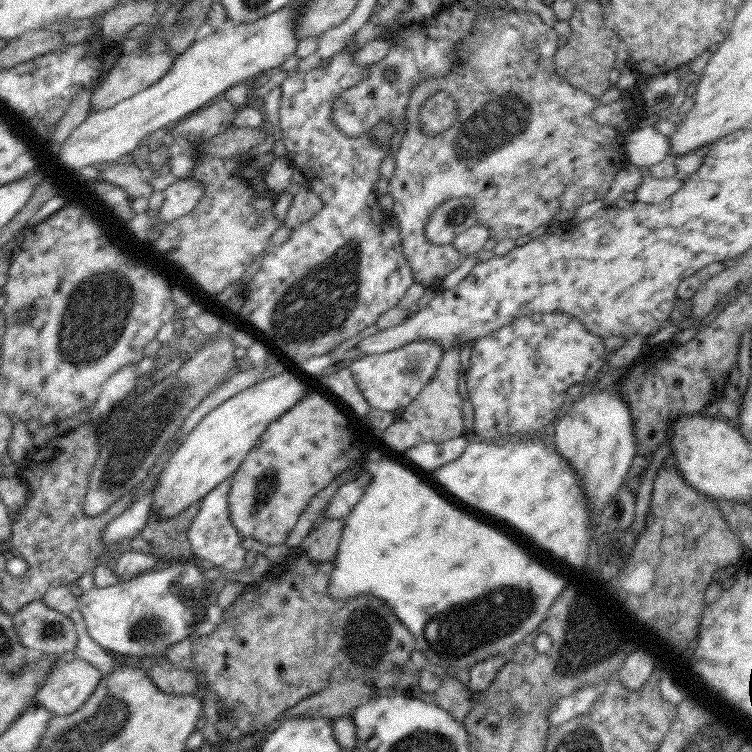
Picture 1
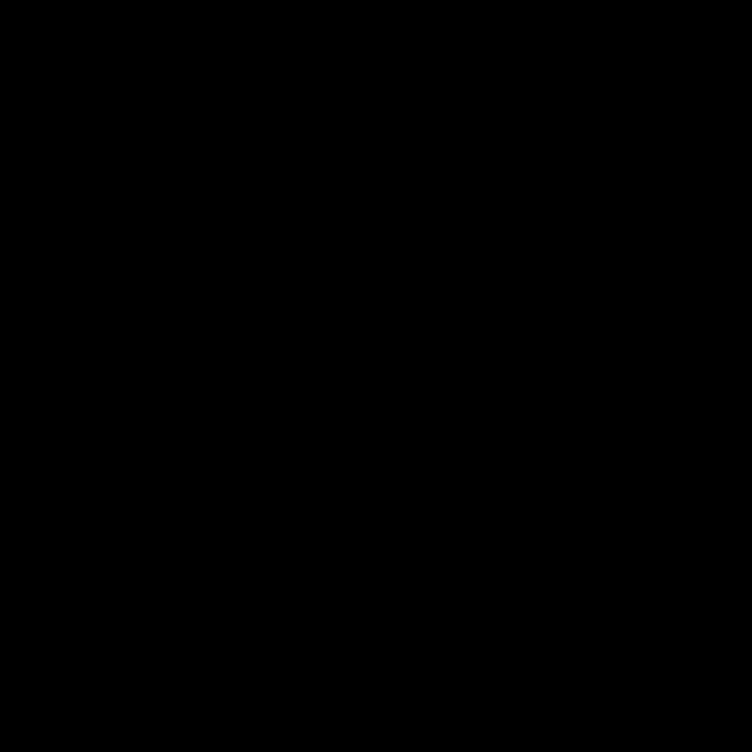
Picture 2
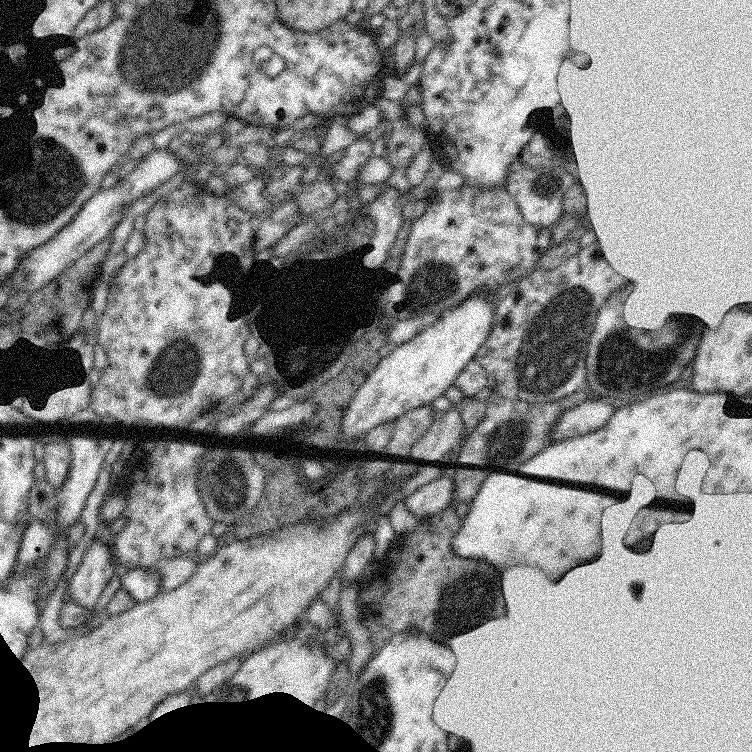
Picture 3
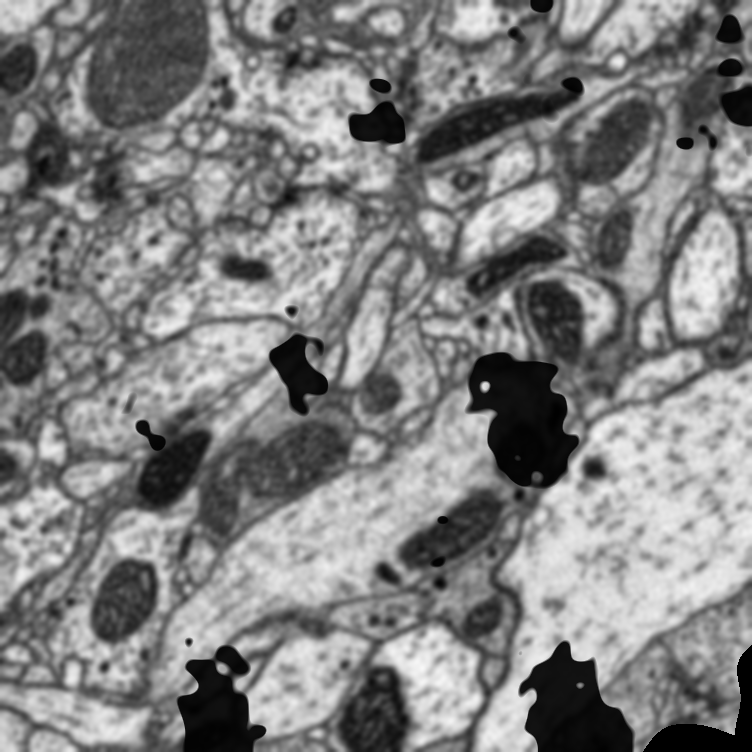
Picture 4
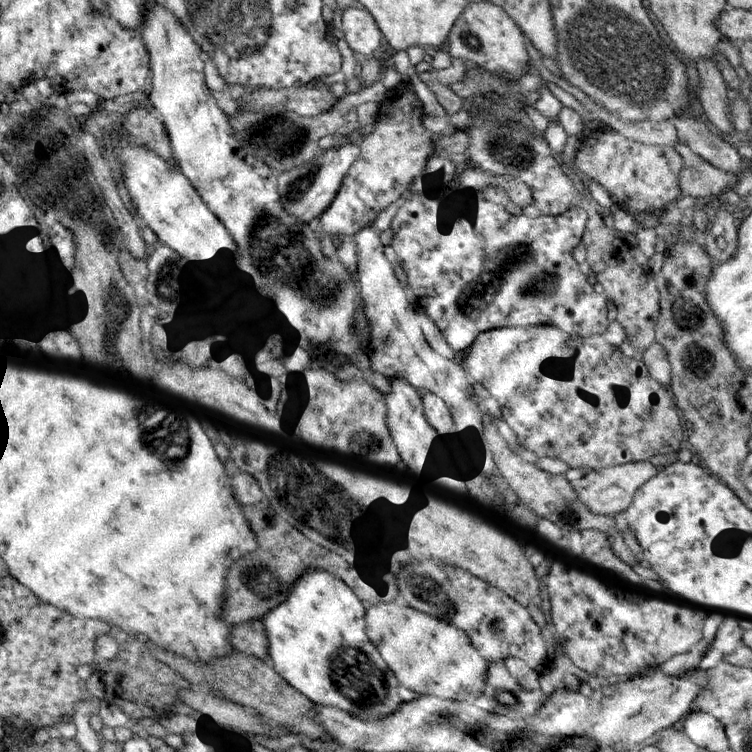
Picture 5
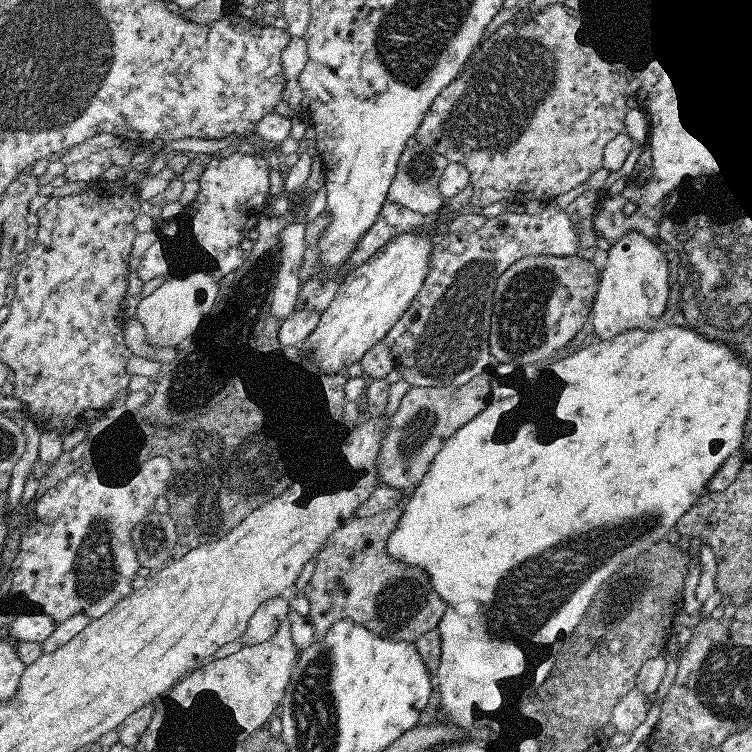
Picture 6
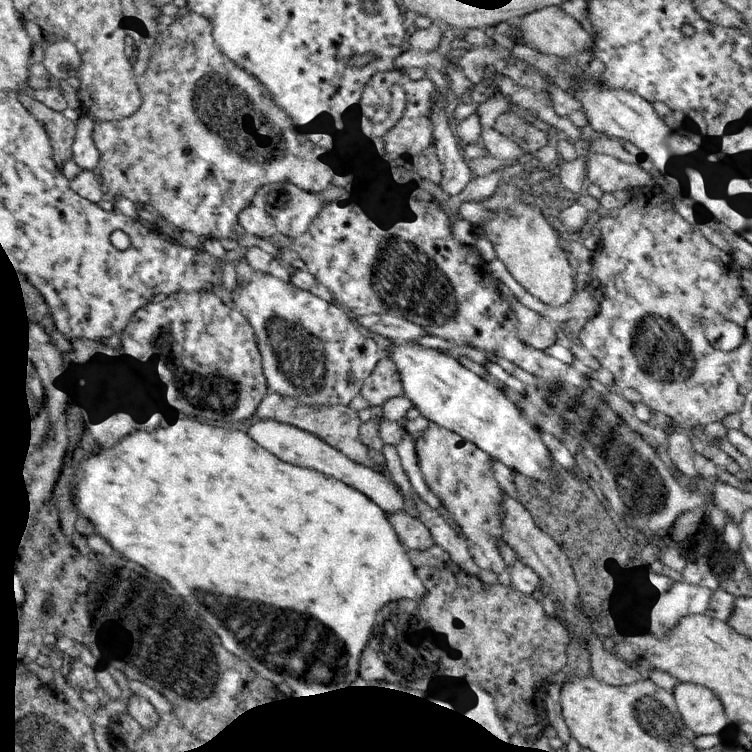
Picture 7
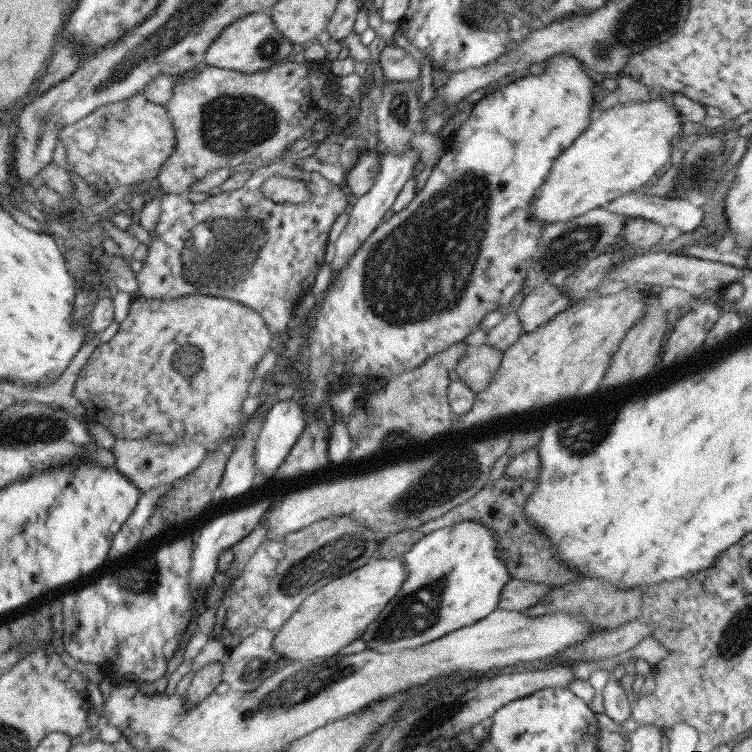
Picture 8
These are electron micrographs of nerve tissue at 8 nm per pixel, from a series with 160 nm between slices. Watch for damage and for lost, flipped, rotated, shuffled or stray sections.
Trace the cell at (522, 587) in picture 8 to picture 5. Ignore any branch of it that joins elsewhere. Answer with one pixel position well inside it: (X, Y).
(251, 638)

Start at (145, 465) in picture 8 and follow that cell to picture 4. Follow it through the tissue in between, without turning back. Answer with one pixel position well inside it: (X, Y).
(81, 480)

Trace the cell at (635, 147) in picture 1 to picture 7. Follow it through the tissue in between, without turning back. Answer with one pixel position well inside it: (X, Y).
(85, 153)

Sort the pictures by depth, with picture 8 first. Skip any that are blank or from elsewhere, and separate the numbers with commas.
8, 5, 4, 6, 3, 7, 1

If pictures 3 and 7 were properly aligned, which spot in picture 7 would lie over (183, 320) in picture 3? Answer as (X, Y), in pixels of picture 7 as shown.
(660, 304)

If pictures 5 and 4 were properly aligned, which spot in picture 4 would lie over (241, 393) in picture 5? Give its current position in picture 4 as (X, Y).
(492, 339)

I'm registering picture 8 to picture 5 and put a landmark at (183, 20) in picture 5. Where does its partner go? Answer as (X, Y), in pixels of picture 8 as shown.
(564, 1)

